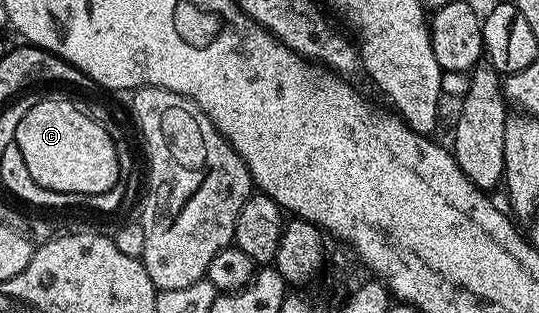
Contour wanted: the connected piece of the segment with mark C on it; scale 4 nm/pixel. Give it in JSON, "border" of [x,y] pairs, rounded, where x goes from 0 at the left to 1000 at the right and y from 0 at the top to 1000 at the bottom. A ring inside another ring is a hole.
{"border":[[[126,316],[61,326],[56,361],[33,396],[30,460],[41,476],[41,514],[48,514],[56,565],[63,565],[71,591],[135,617],[182,620],[204,607],[219,578],[219,502],[204,425],[184,377],[169,380]]]}

